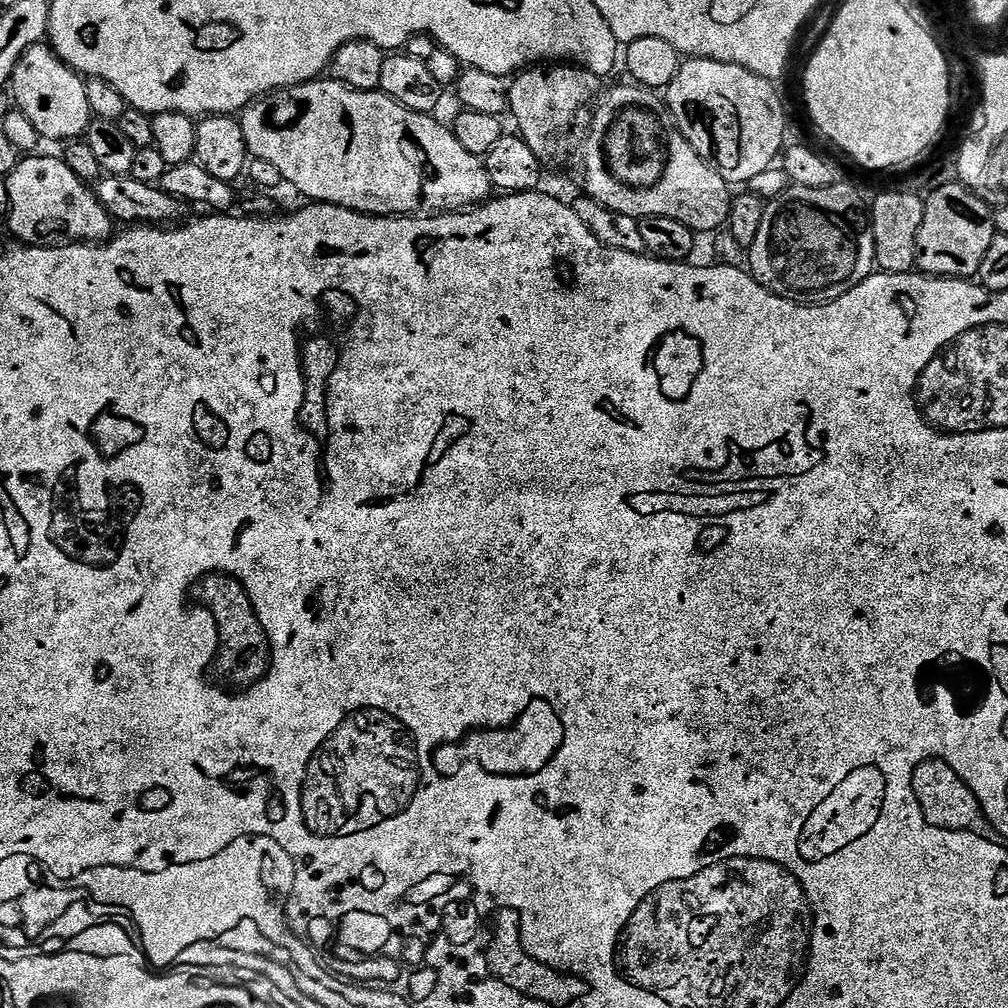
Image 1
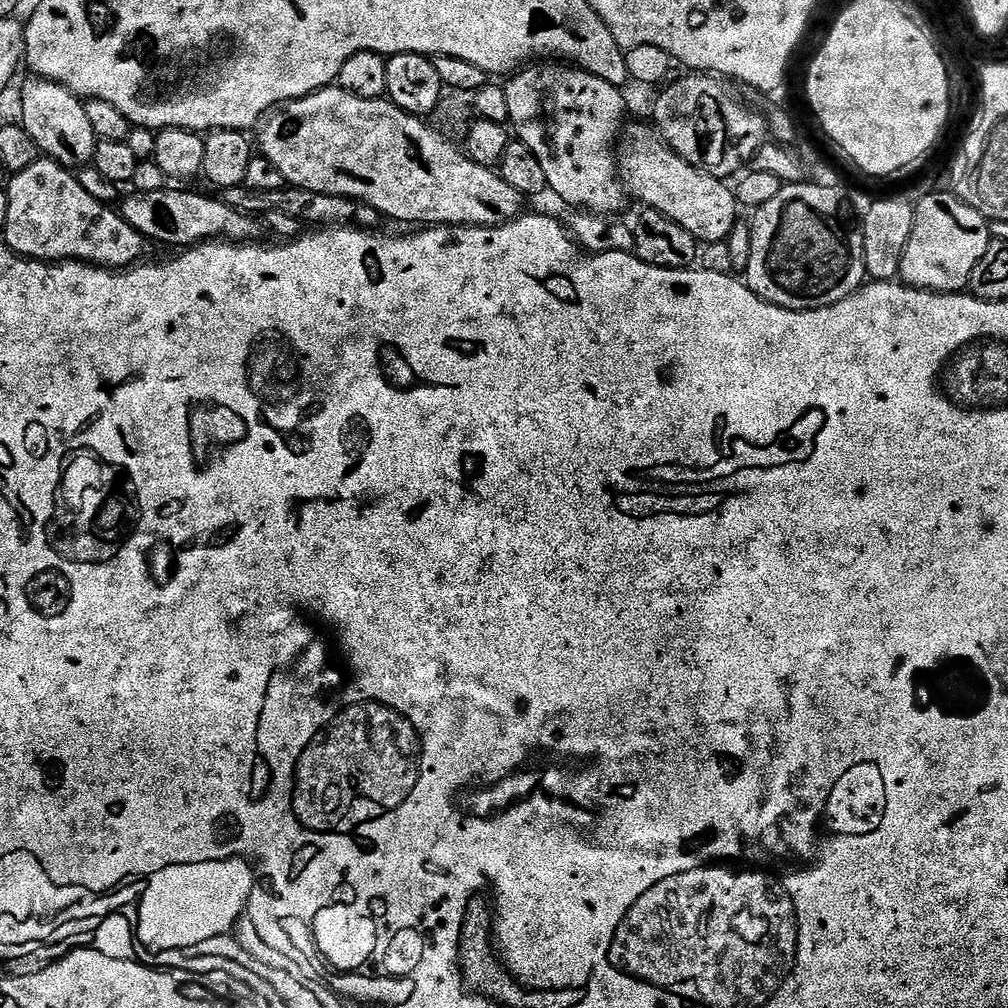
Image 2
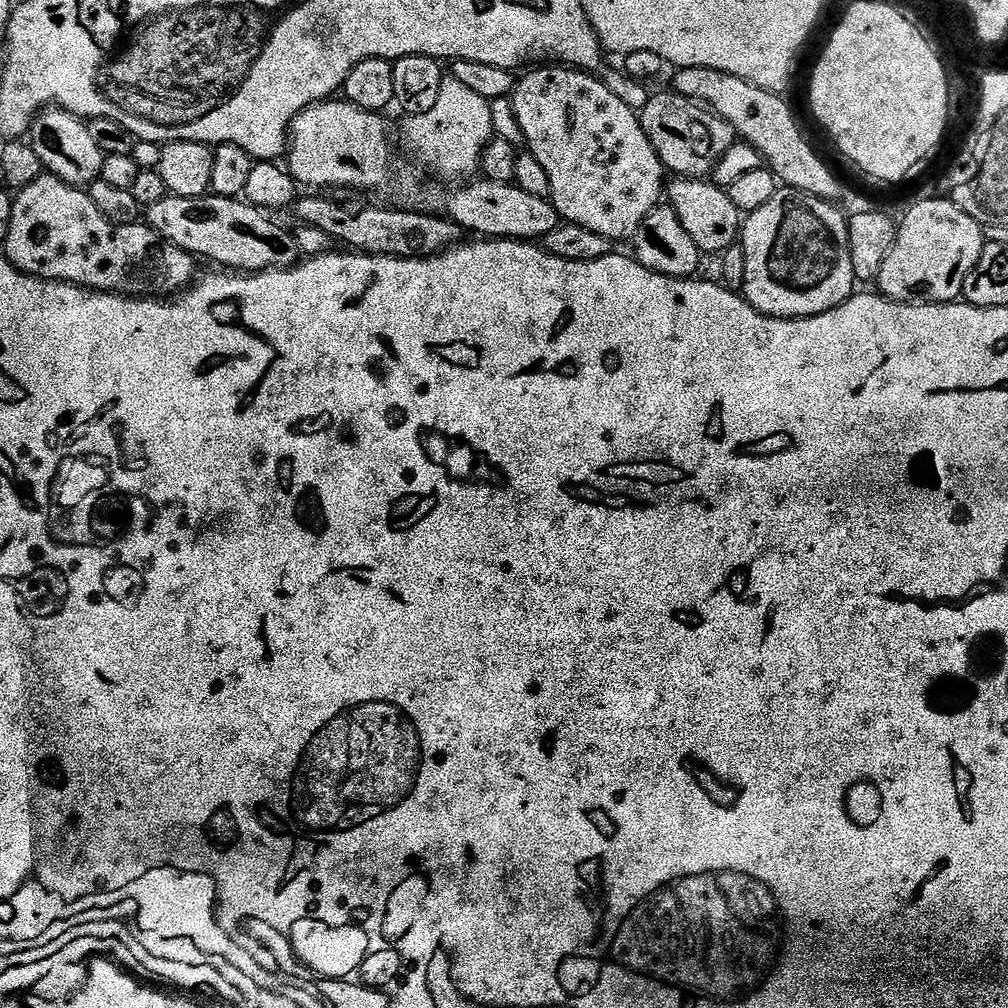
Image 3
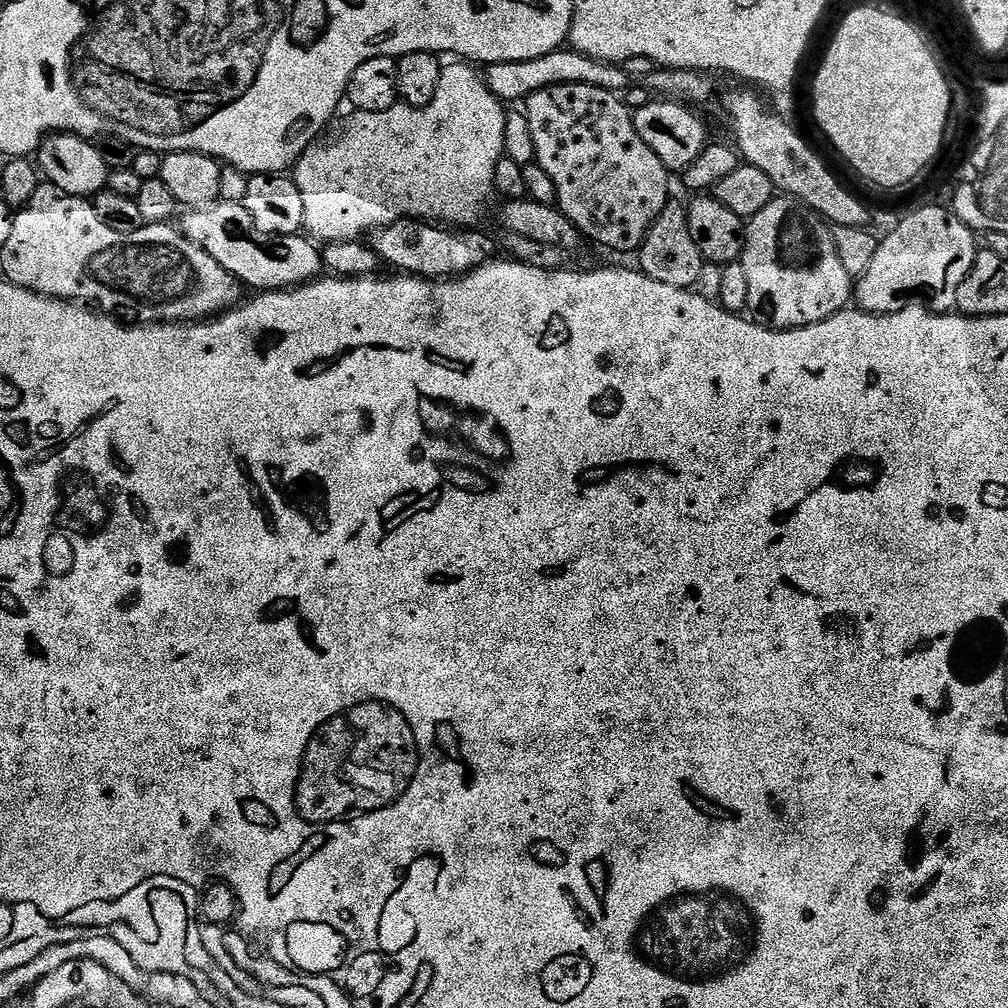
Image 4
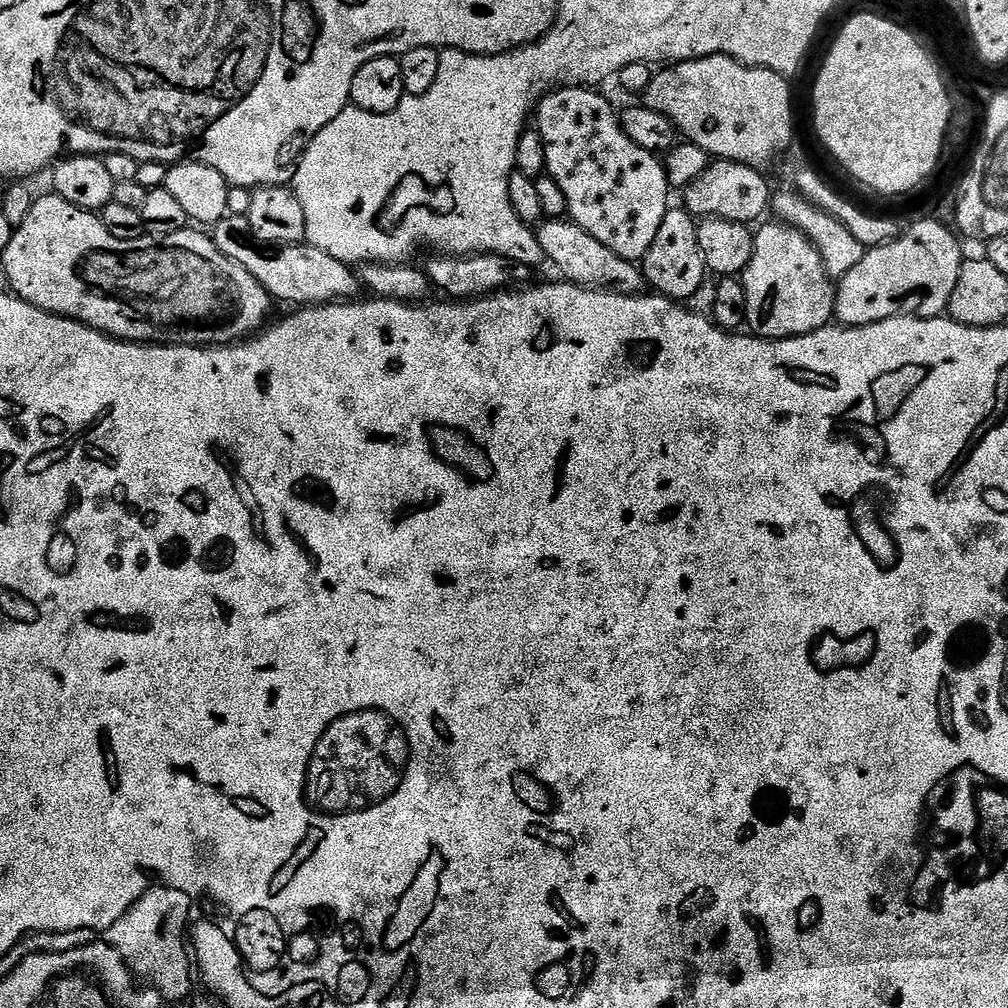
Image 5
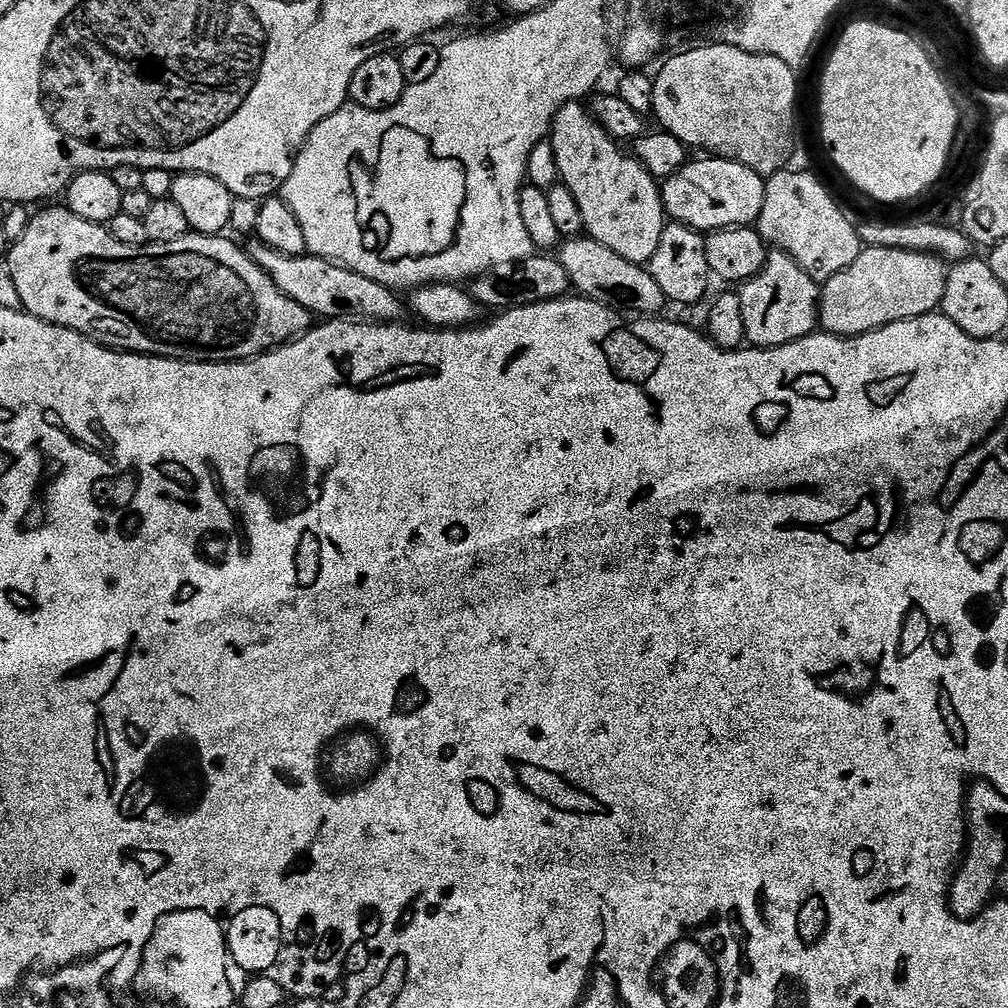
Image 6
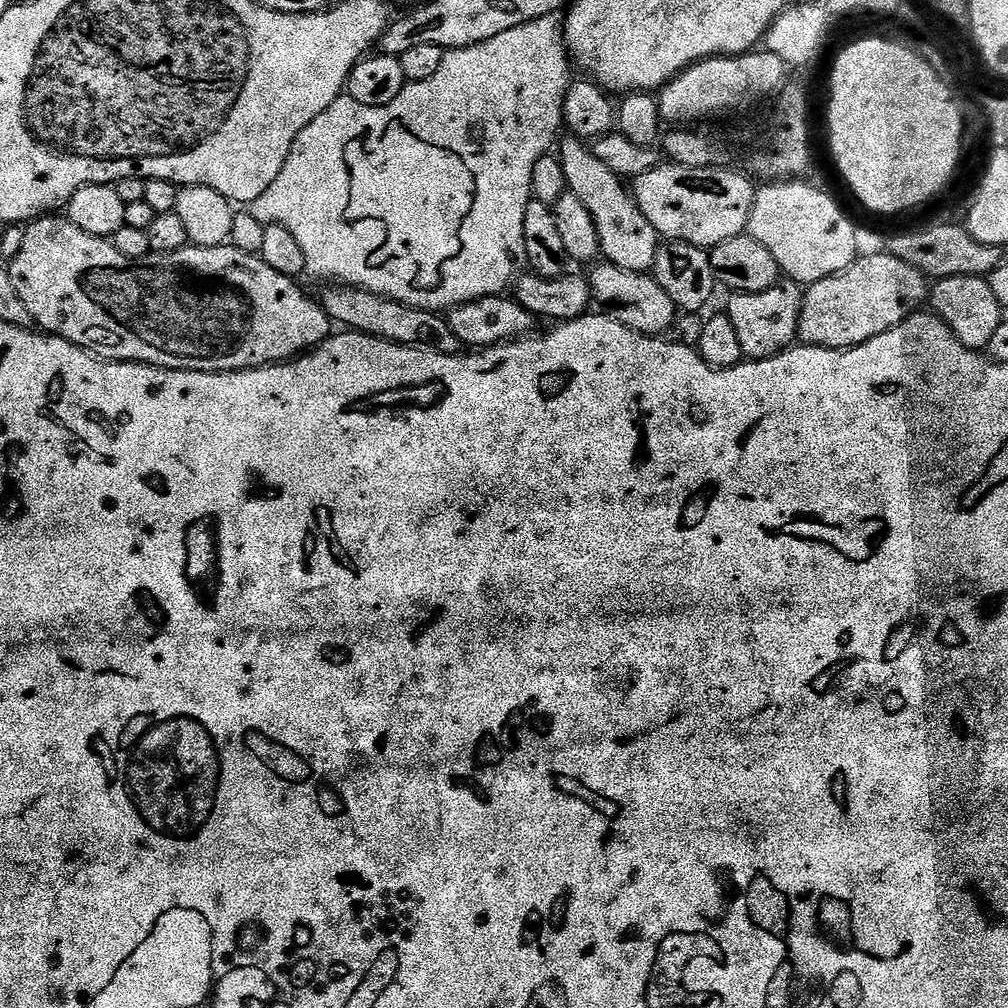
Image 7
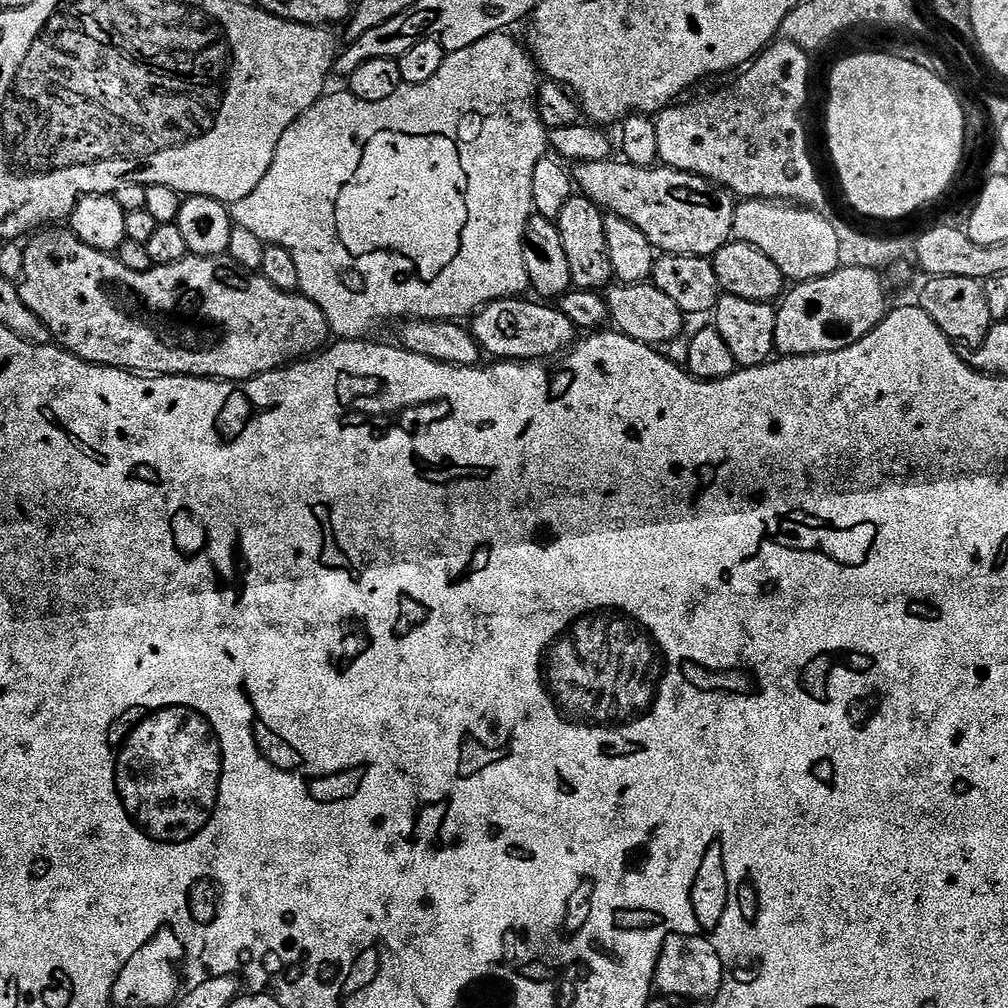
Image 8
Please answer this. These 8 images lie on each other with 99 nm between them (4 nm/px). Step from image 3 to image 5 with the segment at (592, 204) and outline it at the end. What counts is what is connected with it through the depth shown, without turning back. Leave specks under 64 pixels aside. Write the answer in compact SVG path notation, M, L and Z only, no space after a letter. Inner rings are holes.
M560 86L545 94L534 112L534 128L546 146L547 175L562 186L572 223L582 226L586 234L594 234L594 238L598 238L602 246L610 246L614 254L640 262L654 243L658 226L662 226L662 218L666 218L670 207L665 161L657 153L638 146L638 142L624 132L617 109L612 109L611 102L596 91L600 90L588 86Z

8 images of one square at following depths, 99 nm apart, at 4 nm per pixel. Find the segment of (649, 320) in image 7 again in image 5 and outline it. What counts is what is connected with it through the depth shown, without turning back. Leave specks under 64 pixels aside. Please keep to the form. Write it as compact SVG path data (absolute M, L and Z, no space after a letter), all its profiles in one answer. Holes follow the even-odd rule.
M545 219L539 225L536 237L542 246L547 263L552 263L564 275L561 277L567 283L578 284L581 288L619 292L621 296L634 296L645 291L644 273L633 261L614 254L610 246L602 246L602 242L594 238L594 234L586 234L586 230L572 223L571 219Z

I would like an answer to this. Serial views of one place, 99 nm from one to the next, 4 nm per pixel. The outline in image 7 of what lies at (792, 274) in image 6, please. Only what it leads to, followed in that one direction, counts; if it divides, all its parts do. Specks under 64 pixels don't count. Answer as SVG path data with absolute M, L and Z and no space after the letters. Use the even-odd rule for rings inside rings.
M785 279L783 284L761 292L738 292L729 295L726 314L734 324L738 343L748 360L765 360L777 356L785 348L797 343L796 331L804 292L801 285L795 284L792 280Z

